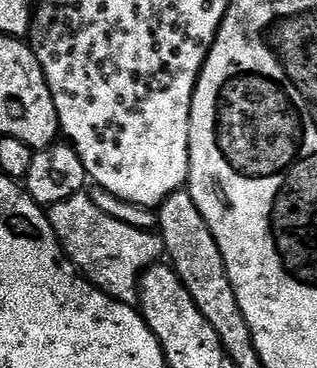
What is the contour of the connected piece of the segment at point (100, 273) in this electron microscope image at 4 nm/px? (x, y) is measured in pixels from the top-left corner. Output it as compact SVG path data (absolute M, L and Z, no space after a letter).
M85 191L49 205L48 215L63 252L78 267L79 272L112 299L137 305L143 272L150 265L159 263L166 251L161 235L128 226L128 222L120 222L112 218L112 214L104 214L93 195Z

